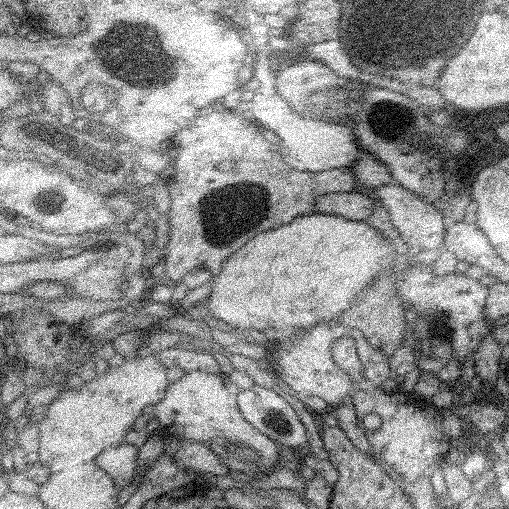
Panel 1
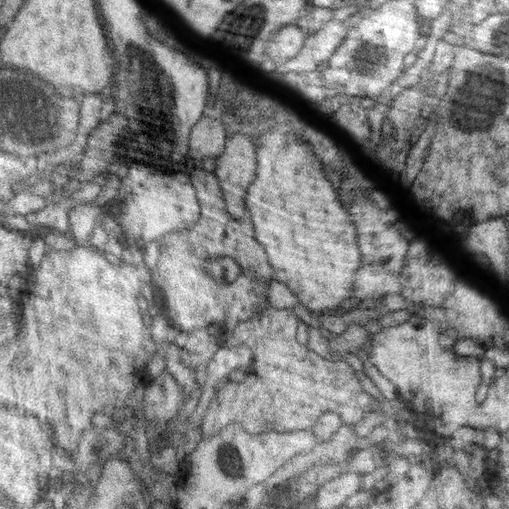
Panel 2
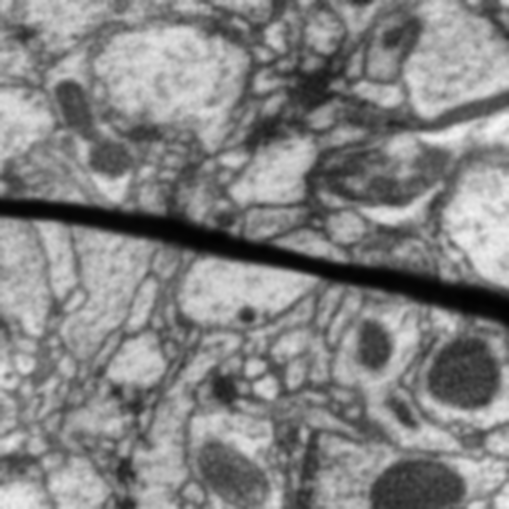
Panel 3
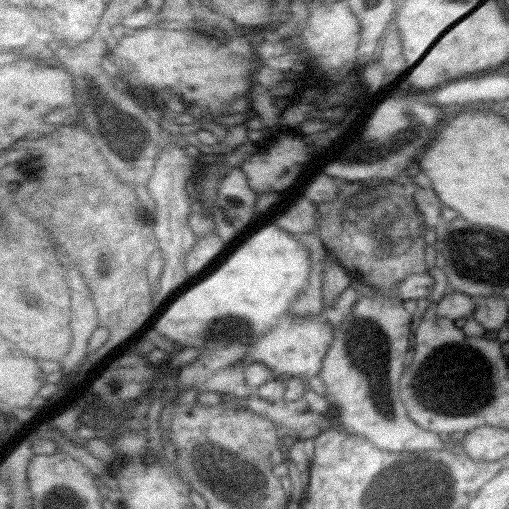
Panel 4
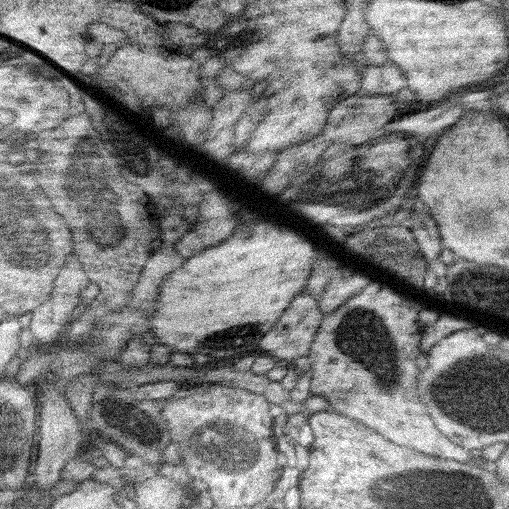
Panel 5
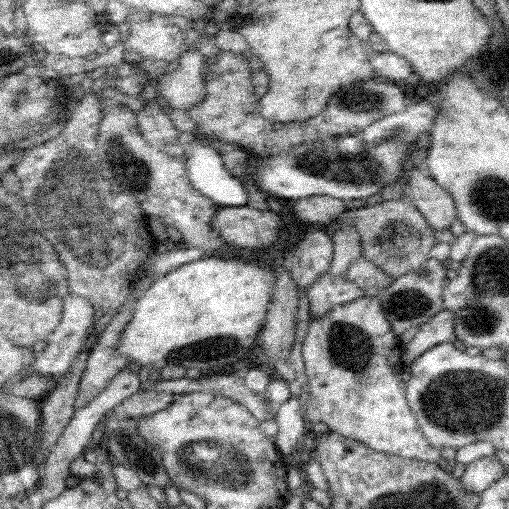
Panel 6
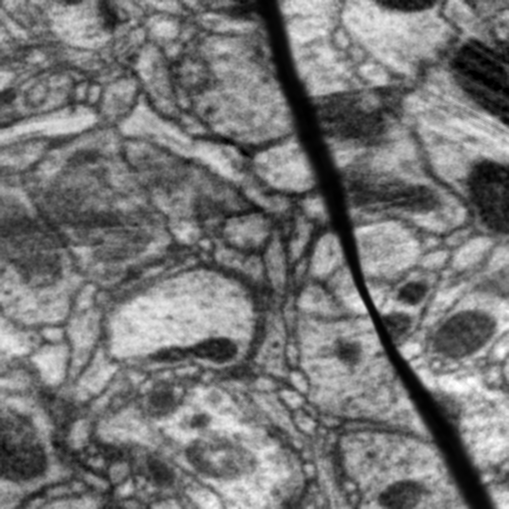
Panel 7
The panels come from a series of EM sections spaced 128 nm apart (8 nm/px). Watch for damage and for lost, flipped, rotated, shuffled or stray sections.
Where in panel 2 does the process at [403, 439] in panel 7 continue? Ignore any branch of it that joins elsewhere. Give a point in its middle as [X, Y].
[508, 130]

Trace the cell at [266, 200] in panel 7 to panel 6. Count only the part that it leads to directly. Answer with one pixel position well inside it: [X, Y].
[207, 173]

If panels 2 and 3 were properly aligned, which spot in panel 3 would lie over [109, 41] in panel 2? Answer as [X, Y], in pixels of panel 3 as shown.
[459, 124]

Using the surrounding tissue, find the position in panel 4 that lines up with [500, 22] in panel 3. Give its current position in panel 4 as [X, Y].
[501, 4]

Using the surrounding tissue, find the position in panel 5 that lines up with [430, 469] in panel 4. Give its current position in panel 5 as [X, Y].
[464, 483]

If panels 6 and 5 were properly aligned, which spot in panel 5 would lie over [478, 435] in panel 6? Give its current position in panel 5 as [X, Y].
[502, 431]

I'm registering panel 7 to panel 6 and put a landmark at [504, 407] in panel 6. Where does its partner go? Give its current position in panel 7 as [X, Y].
[465, 420]

